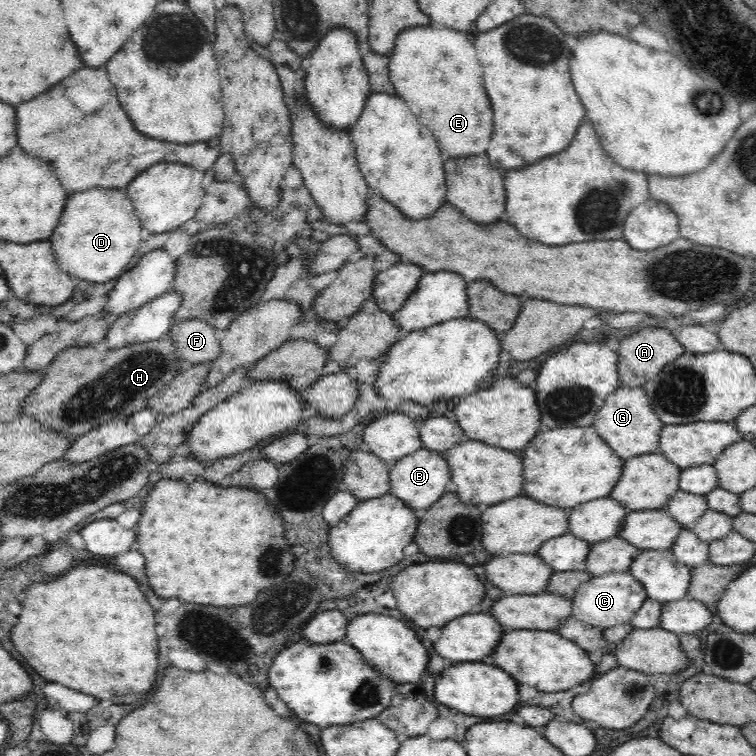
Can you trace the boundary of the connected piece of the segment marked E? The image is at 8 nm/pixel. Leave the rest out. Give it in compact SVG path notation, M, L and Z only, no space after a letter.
M432 25L413 26L402 30L396 37L394 48L389 55L389 77L394 88L410 106L410 110L418 116L418 120L428 126L438 144L440 150L450 156L468 156L468 154L482 154L492 136L492 104L484 90L482 80L482 66L478 62L474 44L468 42L469 34L443 27L434 28Z

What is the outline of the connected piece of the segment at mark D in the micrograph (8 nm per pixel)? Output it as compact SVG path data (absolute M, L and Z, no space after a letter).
M126 188L124 190L86 190L80 194L74 194L68 198L64 214L60 218L58 228L52 234L52 248L56 254L56 260L60 264L60 268L72 276L82 278L84 283L106 283L112 279L118 279L124 275L128 270L126 266L130 264L132 256L138 252L138 246L146 236L140 234L140 220L134 212L134 206L130 202L130 198L126 196Z

